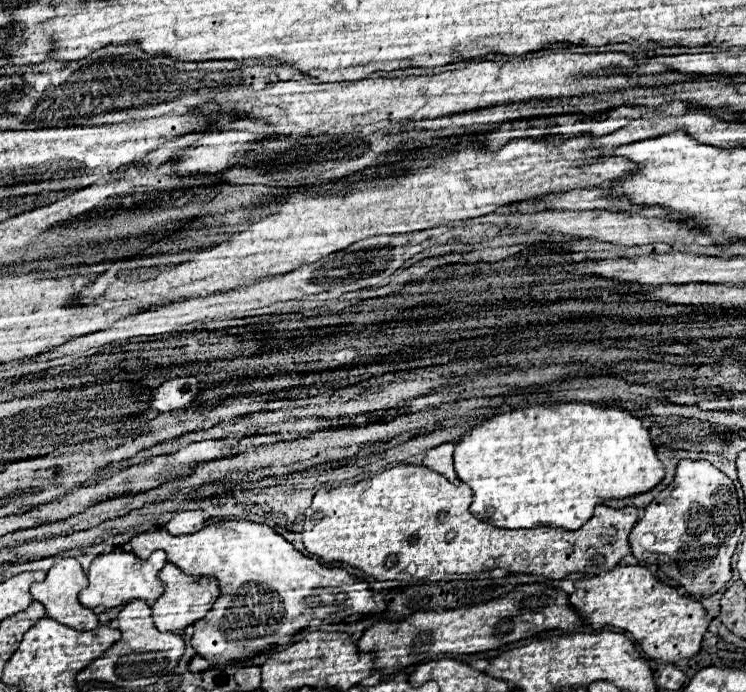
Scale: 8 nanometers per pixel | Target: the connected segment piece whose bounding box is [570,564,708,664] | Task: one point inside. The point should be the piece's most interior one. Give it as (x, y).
(669, 627)

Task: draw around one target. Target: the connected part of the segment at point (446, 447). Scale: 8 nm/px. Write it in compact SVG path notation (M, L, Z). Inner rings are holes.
M442 444L438 448L432 448L426 452L424 460L422 460L422 466L432 470L432 472L438 472L442 476L446 476L452 484L460 484L458 476L456 476L456 470L452 466L452 452L454 452L454 444Z

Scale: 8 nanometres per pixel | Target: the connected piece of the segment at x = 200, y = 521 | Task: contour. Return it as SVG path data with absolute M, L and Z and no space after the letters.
M188 510L188 512L176 512L172 520L166 524L166 530L172 536L184 536L198 532L206 522L206 514L202 510Z

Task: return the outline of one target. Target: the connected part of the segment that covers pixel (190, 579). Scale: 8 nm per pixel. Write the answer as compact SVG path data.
M170 562L162 568L160 578L166 584L166 592L152 606L152 618L154 618L154 624L156 624L156 628L160 632L184 630L186 626L202 620L206 616L206 612L212 608L212 604L216 602L216 598L220 596L220 588L218 588L218 580L216 578L188 576L178 566L174 566Z

